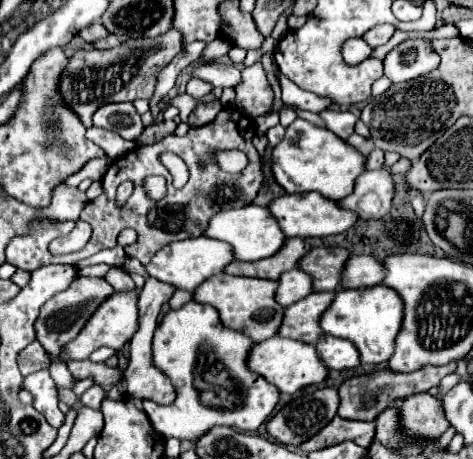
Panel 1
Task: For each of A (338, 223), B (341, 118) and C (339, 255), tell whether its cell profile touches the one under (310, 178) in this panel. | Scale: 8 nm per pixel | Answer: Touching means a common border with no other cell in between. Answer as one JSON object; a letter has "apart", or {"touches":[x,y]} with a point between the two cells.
{"A":{"touches":[314,191]},"B":{"touches":[335,133]},"C":"apart"}

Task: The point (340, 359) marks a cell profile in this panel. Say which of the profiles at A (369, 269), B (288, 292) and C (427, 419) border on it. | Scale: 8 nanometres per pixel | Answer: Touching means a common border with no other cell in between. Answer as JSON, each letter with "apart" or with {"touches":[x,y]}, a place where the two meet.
{"A":"apart","B":"apart","C":"apart"}

